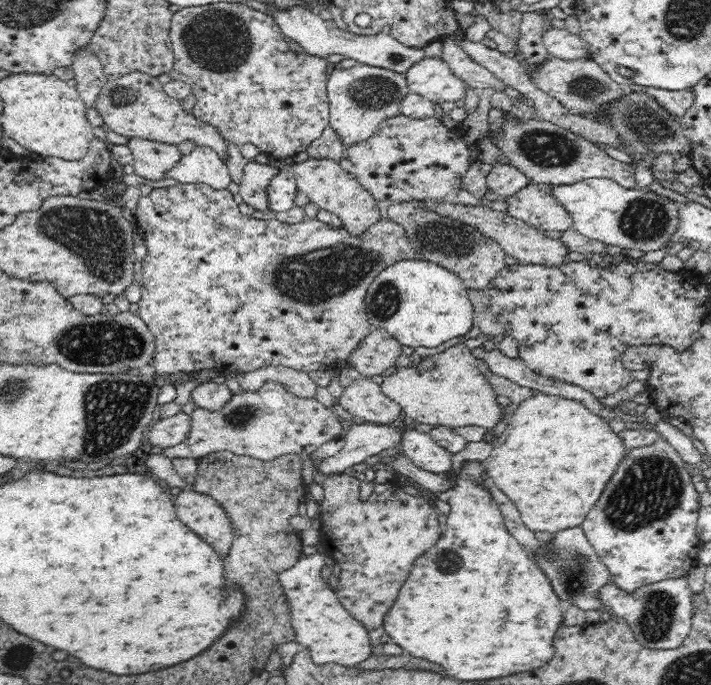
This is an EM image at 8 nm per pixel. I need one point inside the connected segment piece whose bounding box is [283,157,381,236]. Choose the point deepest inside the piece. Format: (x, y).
(324, 181)

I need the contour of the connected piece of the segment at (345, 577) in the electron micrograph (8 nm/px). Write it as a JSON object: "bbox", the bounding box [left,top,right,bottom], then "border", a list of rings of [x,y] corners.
{"bbox":[319,473,443,646],"border":[[[338,473],[330,475],[323,483],[324,514],[320,513],[320,520],[322,520],[324,530],[320,533],[319,542],[329,560],[340,564],[340,573],[337,578],[333,579],[338,580],[338,586],[334,586],[336,594],[346,610],[350,610],[350,613],[354,614],[355,619],[358,618],[364,624],[368,624],[366,628],[368,628],[370,638],[375,646],[388,644],[392,638],[386,634],[382,624],[384,624],[386,614],[392,606],[382,606],[382,604],[394,604],[400,588],[404,586],[404,582],[412,570],[412,564],[426,550],[430,550],[430,546],[434,546],[442,538],[443,529],[436,518],[439,512],[436,508],[434,509],[431,499],[425,495],[416,497],[408,494],[396,481],[375,484],[367,503],[360,501],[358,477],[347,473]]]}

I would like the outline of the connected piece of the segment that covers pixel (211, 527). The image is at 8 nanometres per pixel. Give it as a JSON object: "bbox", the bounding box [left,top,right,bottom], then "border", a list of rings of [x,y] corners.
{"bbox":[174,487,234,556],"border":[[[187,487],[174,498],[178,518],[190,526],[198,536],[208,540],[218,552],[228,556],[233,541],[234,529],[224,507],[207,494]]]}

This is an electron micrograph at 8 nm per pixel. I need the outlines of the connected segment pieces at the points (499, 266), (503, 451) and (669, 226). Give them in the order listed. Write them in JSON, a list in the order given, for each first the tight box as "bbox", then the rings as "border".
[{"bbox":[385,201,506,291],"border":[[[421,201],[391,203],[386,210],[385,219],[391,220],[394,224],[399,224],[403,228],[410,246],[413,247],[414,260],[426,260],[453,272],[464,282],[465,288],[470,291],[486,291],[493,279],[506,267],[504,263],[505,251],[500,248],[495,240],[488,238],[485,234],[466,223],[460,224],[458,219],[426,209],[422,206]]]},{"bbox":[482,393,629,536],"border":[[[539,393],[538,395],[534,395],[532,398],[521,402],[519,408],[513,412],[512,416],[514,416],[512,426],[503,432],[501,435],[502,440],[496,442],[498,446],[494,446],[491,455],[487,458],[486,462],[482,464],[484,478],[488,478],[490,482],[496,484],[496,486],[498,486],[498,488],[500,488],[500,490],[502,490],[502,492],[504,492],[504,494],[506,494],[506,496],[518,506],[524,524],[540,536],[551,535],[552,533],[568,530],[568,528],[574,528],[574,526],[582,524],[584,518],[586,518],[586,514],[592,510],[592,506],[596,504],[596,500],[602,496],[602,492],[604,492],[604,488],[608,486],[610,478],[614,476],[618,464],[620,464],[629,453],[621,434],[614,432],[614,430],[610,428],[610,424],[606,422],[602,416],[592,414],[582,402],[546,393]]]},{"bbox":[552,178,680,254],"border":[[[589,178],[574,184],[552,185],[552,193],[570,213],[573,228],[608,246],[648,254],[671,246],[672,236],[680,228],[679,204],[647,188],[629,189],[610,178]]]}]

